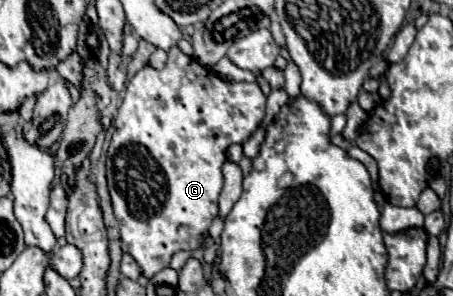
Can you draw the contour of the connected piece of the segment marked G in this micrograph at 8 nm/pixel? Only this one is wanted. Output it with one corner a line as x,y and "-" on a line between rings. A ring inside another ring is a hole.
172,46
172,50
168,50
168,60
164,64
162,70
154,70
150,66
144,66
126,86
124,92
124,102
120,106
120,112
114,120
116,132
112,136
108,154
106,154
106,176
108,176
108,190
112,196
112,206
114,206
114,216
120,222
120,238
122,238
122,250
128,252
142,268
142,274
146,278
152,278
154,274
158,274
162,268
168,266
170,258
174,252
178,250
196,250
202,246
202,240
212,224
212,220
218,214
218,194
222,190
224,184
224,174
222,174
222,166
226,164
226,150
230,144
244,144
250,140
250,136
256,132
258,124
264,118
264,106
266,106
266,96
260,90
258,84
248,84
248,82
226,82
222,80
218,74
202,68
192,56
186,56
178,46

